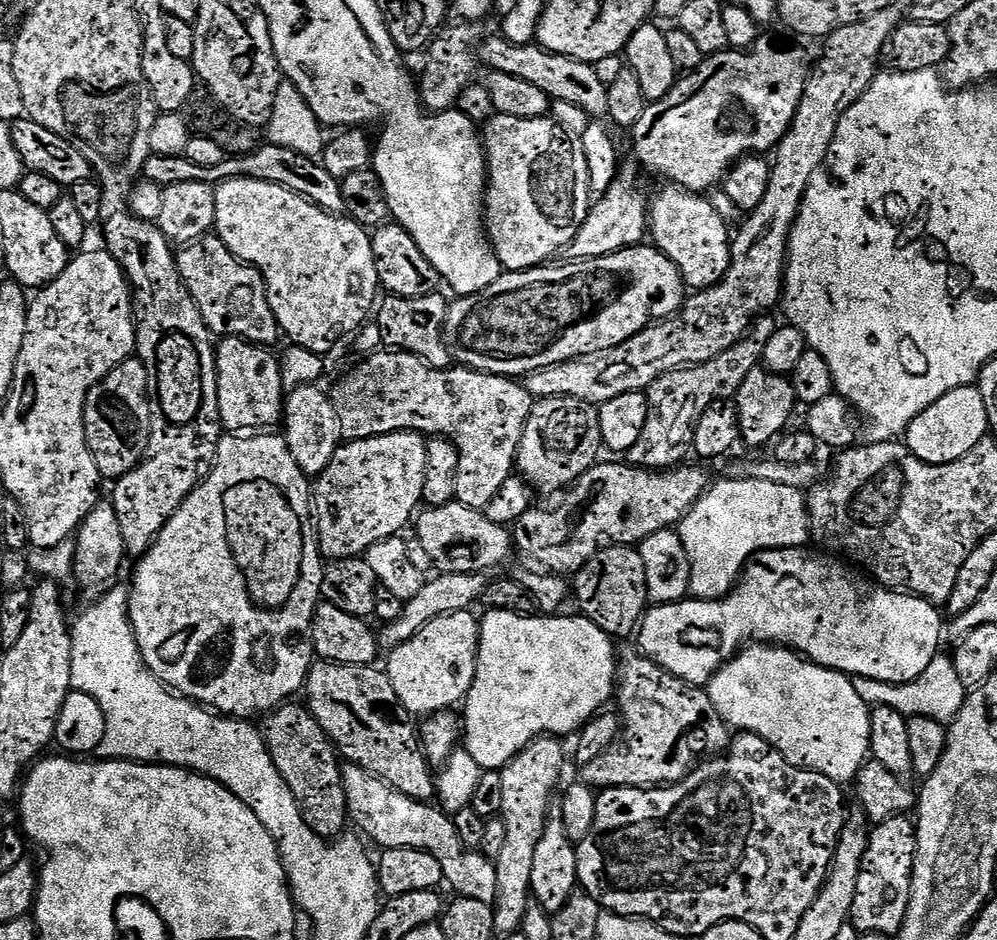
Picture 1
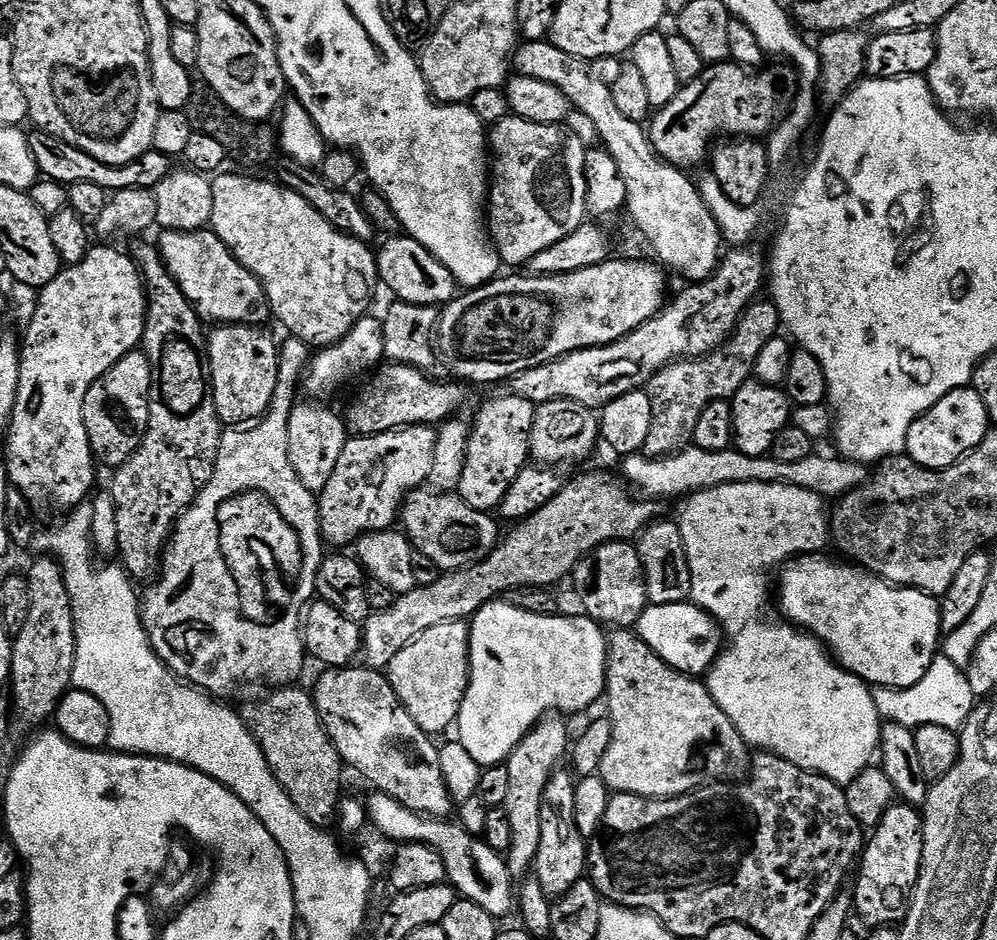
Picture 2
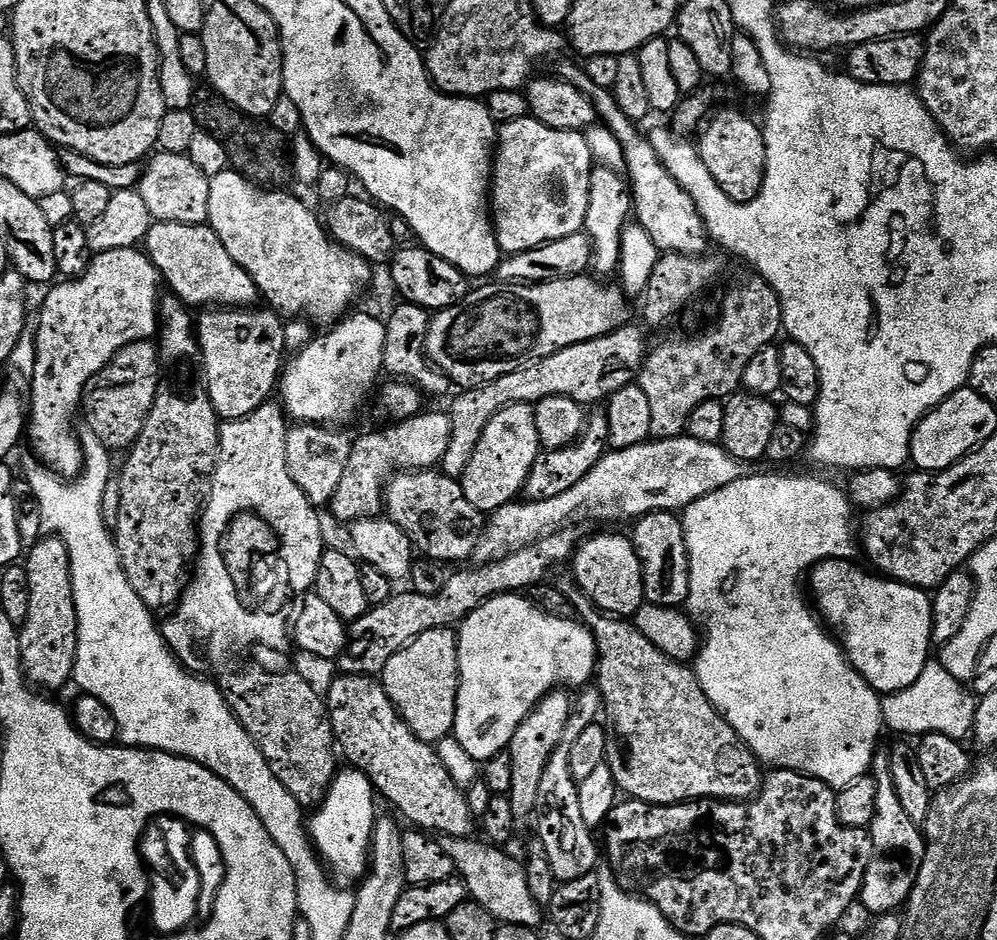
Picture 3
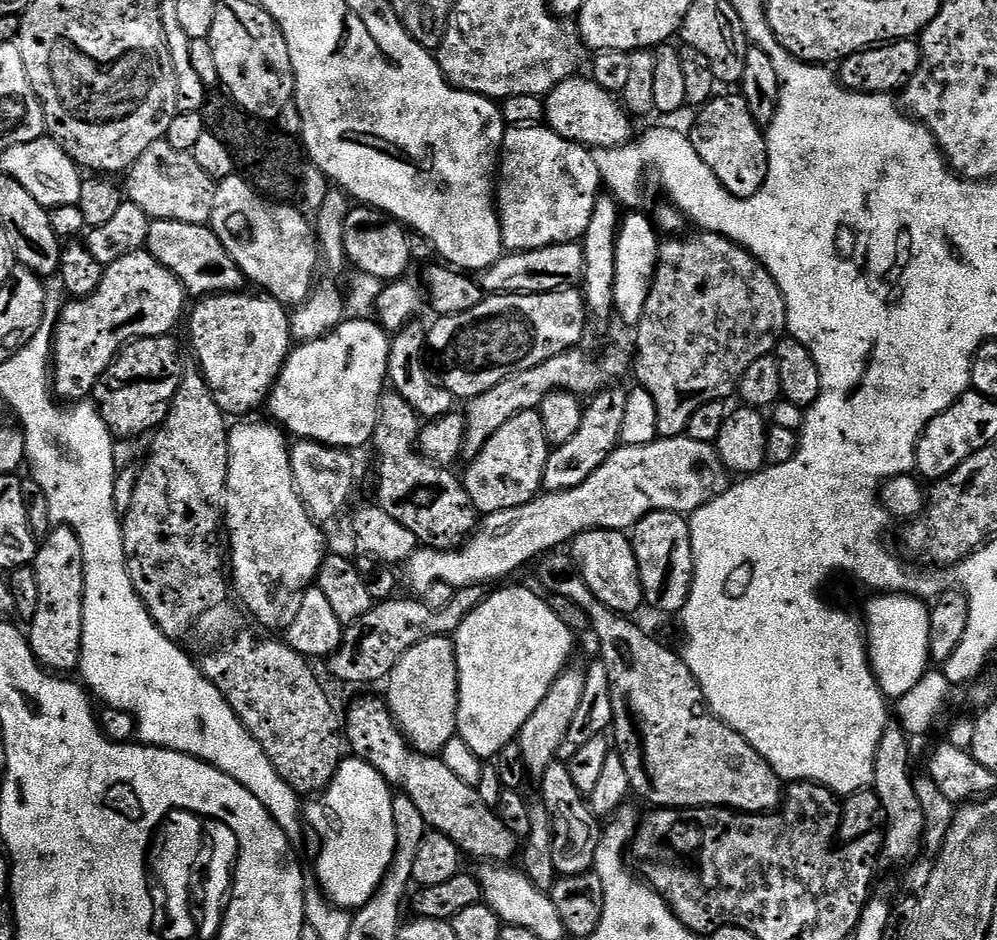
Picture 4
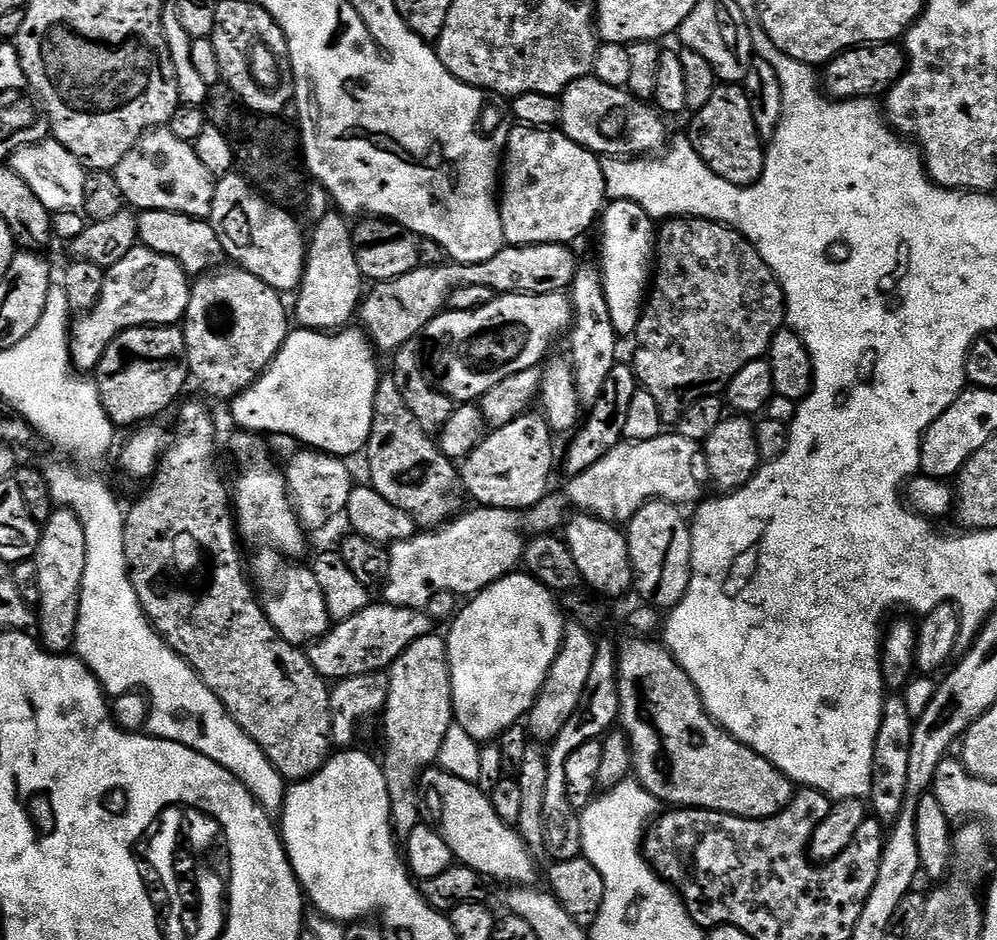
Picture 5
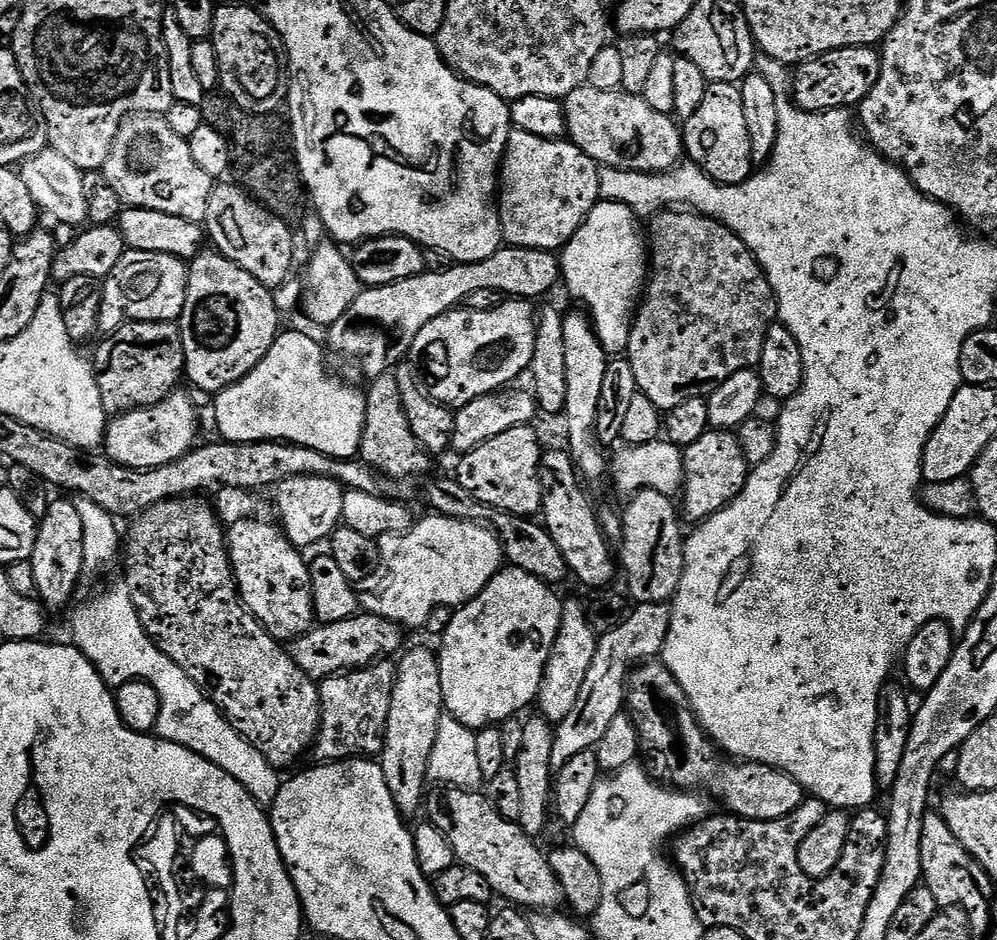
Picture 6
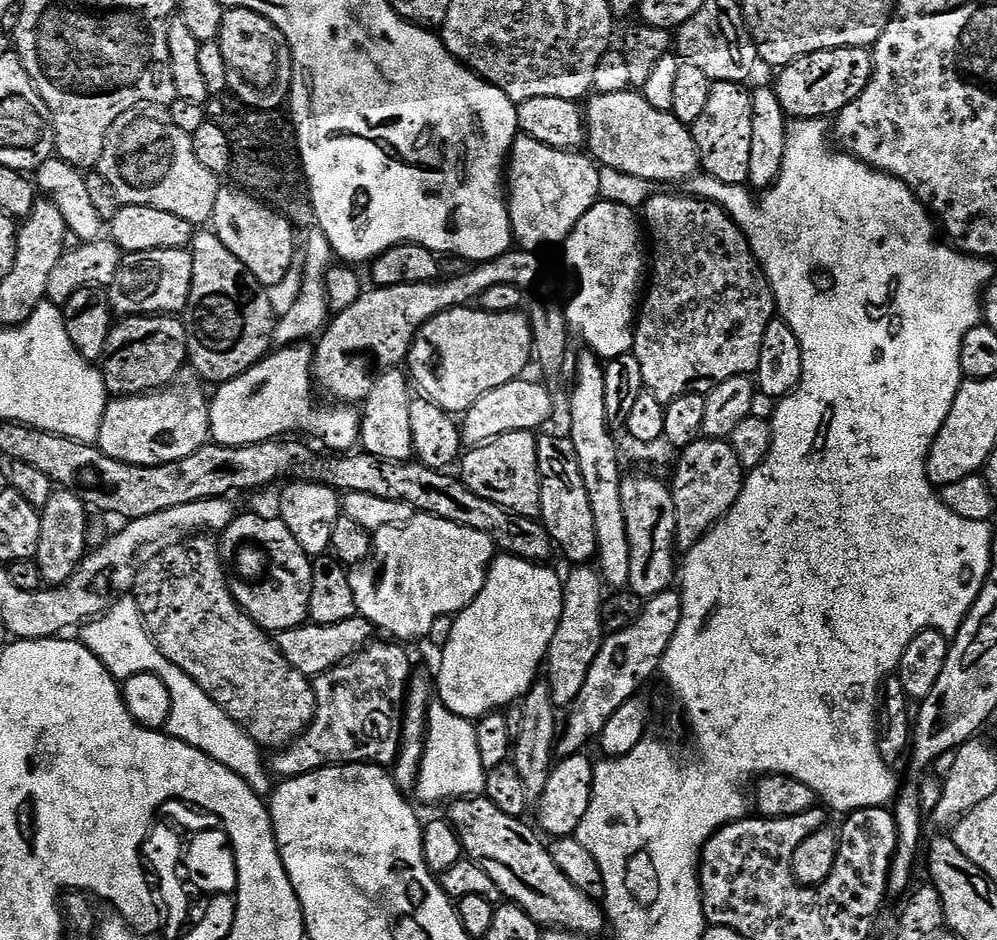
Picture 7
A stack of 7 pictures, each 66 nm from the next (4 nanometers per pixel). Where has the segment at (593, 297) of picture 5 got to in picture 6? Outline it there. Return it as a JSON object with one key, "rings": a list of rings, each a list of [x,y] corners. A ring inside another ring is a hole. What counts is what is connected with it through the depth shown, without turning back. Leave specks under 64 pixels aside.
{"rings":[[[587,311],[567,313],[563,322],[563,340],[566,342],[567,402],[564,418],[568,432],[568,451],[577,471],[588,483],[596,482],[607,475],[610,464],[605,451],[600,447],[595,434],[598,406],[602,396],[602,385],[606,376],[610,354],[599,339]]]}

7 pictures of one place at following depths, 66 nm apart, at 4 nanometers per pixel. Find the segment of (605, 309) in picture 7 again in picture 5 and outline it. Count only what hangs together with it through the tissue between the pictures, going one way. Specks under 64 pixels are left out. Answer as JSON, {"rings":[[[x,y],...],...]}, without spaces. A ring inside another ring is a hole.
{"rings":[[[629,200],[611,201],[603,209],[598,220],[600,228],[600,271],[604,284],[606,305],[609,306],[610,318],[614,330],[620,338],[635,337],[636,328],[650,291],[650,273],[654,268],[654,245],[658,235],[657,225],[638,206]]]}

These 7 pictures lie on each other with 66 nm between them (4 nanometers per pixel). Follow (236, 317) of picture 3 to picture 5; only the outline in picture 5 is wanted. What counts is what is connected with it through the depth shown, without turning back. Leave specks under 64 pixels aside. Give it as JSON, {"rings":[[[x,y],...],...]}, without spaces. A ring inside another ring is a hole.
{"rings":[[[231,267],[205,274],[191,285],[182,321],[189,373],[210,395],[225,402],[245,392],[271,366],[290,331],[290,312],[289,309],[288,312],[284,309],[285,297],[266,282],[262,282],[262,278],[239,267]]]}

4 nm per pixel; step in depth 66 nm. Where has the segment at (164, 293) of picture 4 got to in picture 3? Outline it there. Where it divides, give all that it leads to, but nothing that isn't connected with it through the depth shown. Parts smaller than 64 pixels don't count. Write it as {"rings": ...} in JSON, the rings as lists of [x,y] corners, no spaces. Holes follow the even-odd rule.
{"rings":[[[139,247],[135,248],[119,248],[118,250],[110,250],[102,252],[91,257],[90,263],[86,271],[76,279],[65,279],[63,282],[56,282],[47,289],[48,297],[44,300],[44,305],[40,308],[40,329],[36,332],[36,365],[32,368],[32,392],[30,388],[30,411],[26,416],[26,440],[32,443],[32,452],[37,461],[43,467],[48,468],[57,475],[63,477],[64,480],[72,482],[85,469],[84,446],[82,436],[76,433],[76,420],[72,415],[79,413],[82,408],[82,401],[86,389],[95,380],[96,375],[103,368],[108,367],[112,363],[112,359],[126,347],[128,344],[134,343],[135,340],[152,340],[158,332],[158,309],[162,299],[162,277],[157,272],[156,267],[148,259],[147,255]]]}

